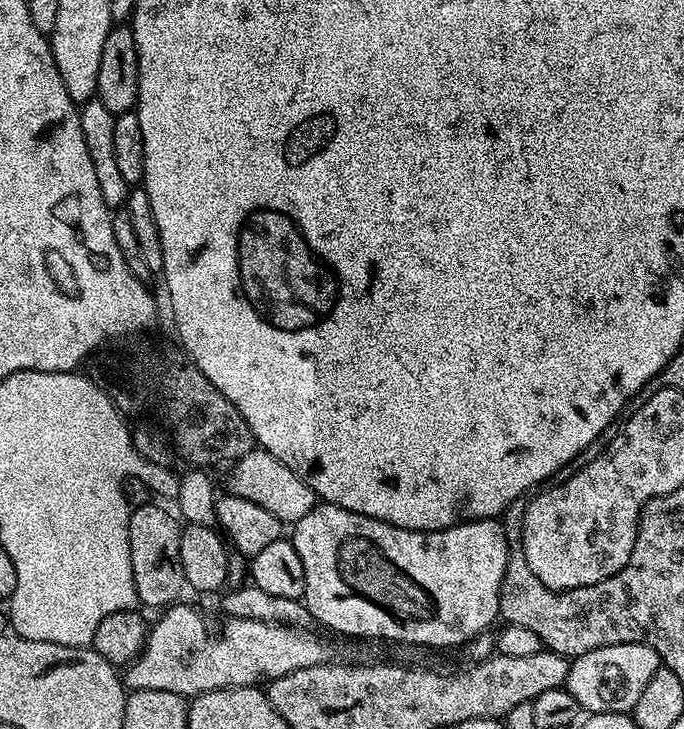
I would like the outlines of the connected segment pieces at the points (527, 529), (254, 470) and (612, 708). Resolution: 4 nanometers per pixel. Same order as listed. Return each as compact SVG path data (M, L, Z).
M537 491L527 501L520 541L530 574L558 593L605 582L630 562L636 530L633 524L604 520L596 508L572 506L572 496L548 496Z
M253 447L251 452L247 452L243 458L235 461L231 465L232 473L228 476L227 491L238 498L246 498L246 502L254 502L257 506L262 506L262 510L270 510L274 518L280 520L281 525L294 526L310 510L315 508L318 503L318 497L290 466L278 462L274 454L265 452L263 448Z
M606 645L577 656L569 663L566 687L585 713L631 713L642 690L646 690L646 682L654 678L660 667L660 656L649 645Z

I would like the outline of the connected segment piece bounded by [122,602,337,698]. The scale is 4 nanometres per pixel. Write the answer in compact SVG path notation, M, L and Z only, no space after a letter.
M177 602L159 613L160 621L153 623L148 630L148 641L144 643L144 648L140 651L137 660L132 661L123 669L122 679L129 689L133 692L138 690L170 690L170 694L178 694L185 698L193 696L201 696L210 690L222 690L223 688L250 688L259 685L259 680L263 682L271 682L277 680L282 674L290 674L294 670L306 670L306 666L322 666L323 664L331 664L337 659L336 652L323 640L320 636L315 636L315 631L305 630L303 628L288 628L285 624L267 624L266 622L254 622L253 620L234 620L225 619L221 628L215 628L202 613L196 608L191 608L185 602Z

